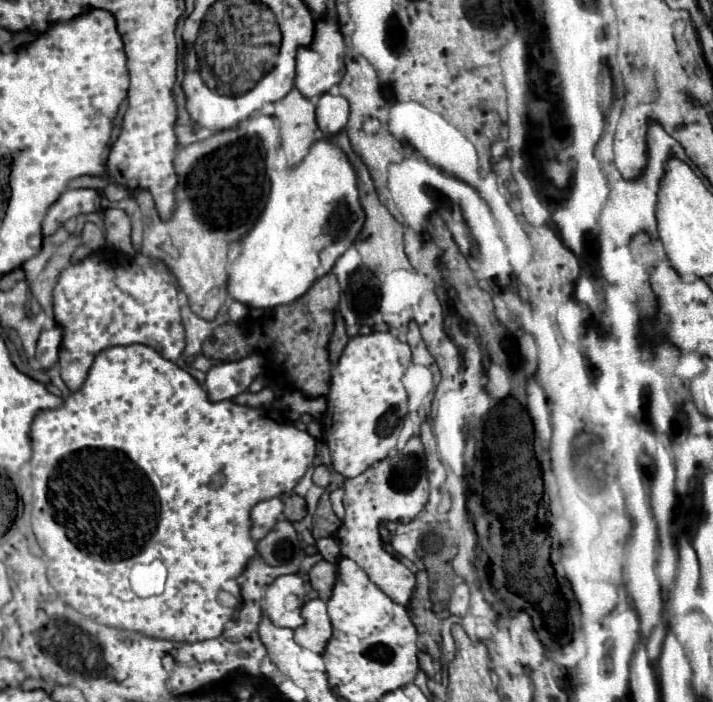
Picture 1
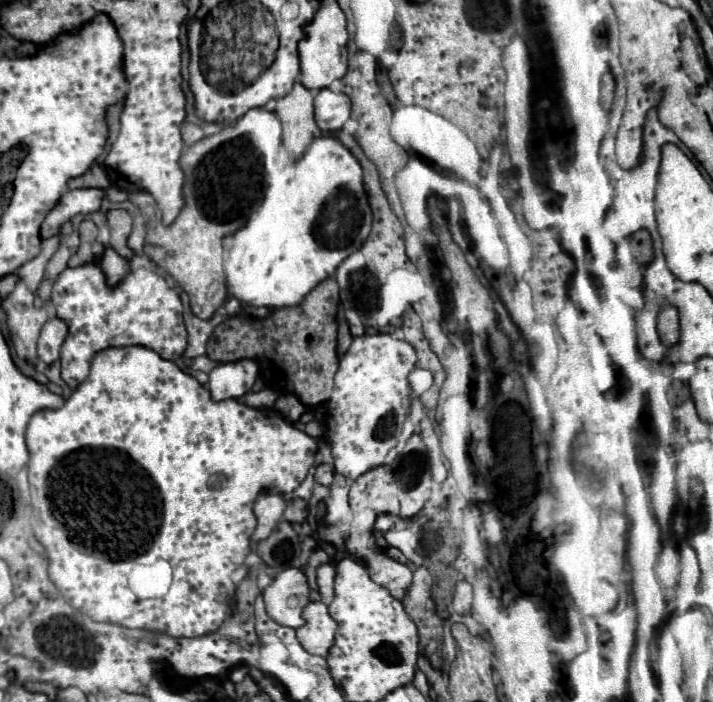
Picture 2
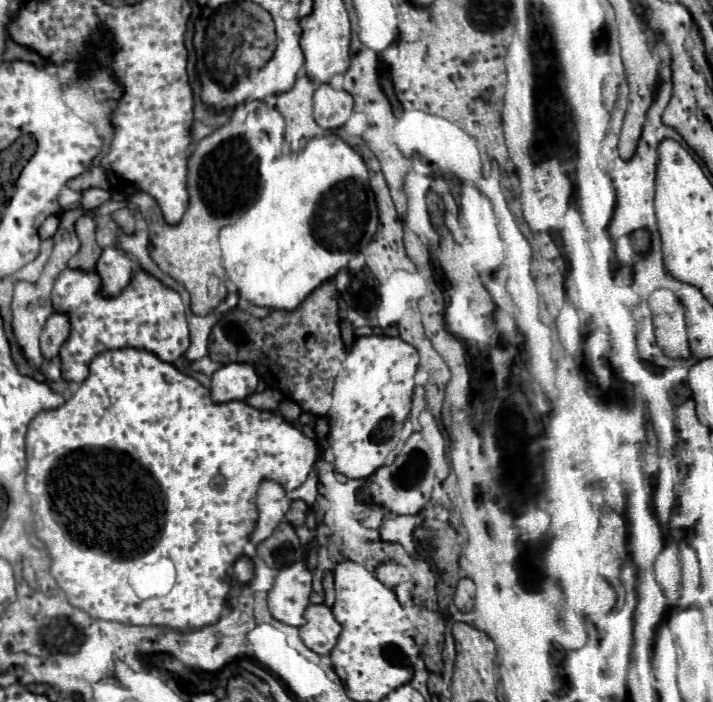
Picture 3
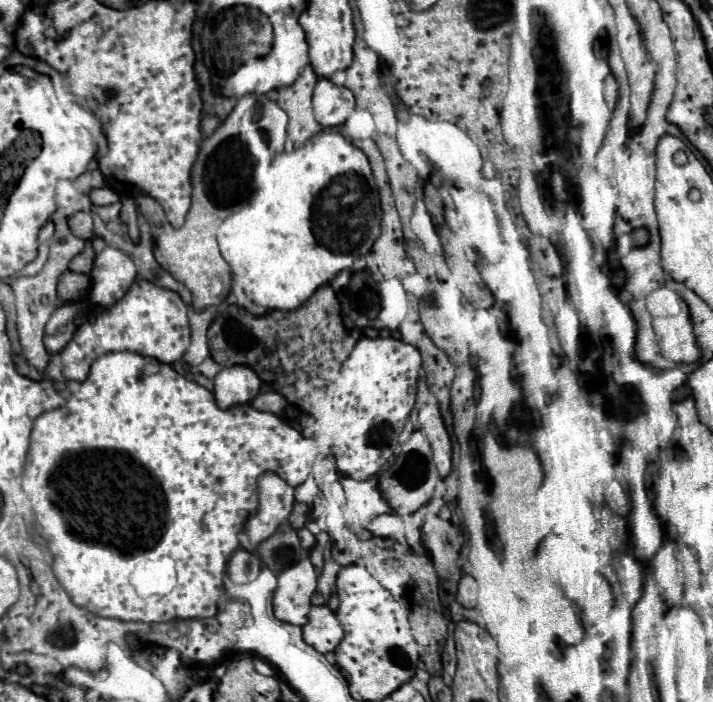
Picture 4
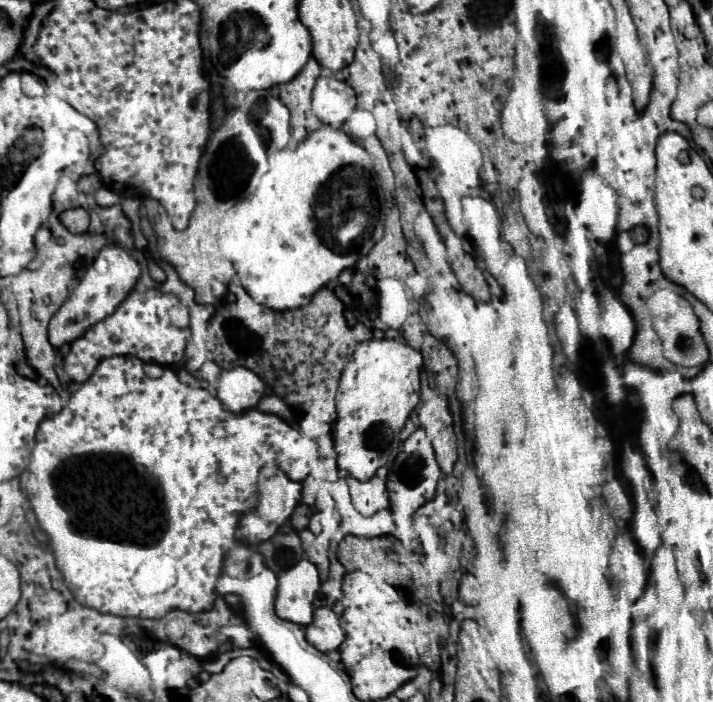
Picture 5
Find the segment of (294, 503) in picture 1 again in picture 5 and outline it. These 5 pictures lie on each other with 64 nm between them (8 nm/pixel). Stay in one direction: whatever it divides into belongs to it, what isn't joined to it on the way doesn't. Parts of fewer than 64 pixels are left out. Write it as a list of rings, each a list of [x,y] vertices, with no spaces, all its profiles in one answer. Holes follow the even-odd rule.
[[[298,504],[296,510],[294,510],[294,514],[292,514],[292,518],[290,518],[290,522],[292,522],[292,526],[296,530],[304,530],[304,528],[308,528],[310,516],[312,516],[312,510],[306,504]]]

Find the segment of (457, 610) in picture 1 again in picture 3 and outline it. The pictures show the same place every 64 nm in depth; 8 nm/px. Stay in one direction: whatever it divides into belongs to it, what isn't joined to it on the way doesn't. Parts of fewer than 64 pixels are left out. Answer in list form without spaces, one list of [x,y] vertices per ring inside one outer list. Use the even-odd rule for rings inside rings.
[[[462,578],[458,582],[458,588],[456,588],[454,604],[458,606],[458,610],[468,612],[474,606],[474,598],[476,598],[476,586],[474,586],[474,582],[470,578]]]

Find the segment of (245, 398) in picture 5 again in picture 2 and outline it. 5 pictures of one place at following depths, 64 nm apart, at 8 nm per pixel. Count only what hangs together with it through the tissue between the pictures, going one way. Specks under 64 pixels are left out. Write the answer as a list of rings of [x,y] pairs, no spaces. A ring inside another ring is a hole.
[[[238,360],[230,364],[220,364],[210,372],[208,390],[212,400],[242,398],[252,390],[258,376],[258,364],[254,360]]]

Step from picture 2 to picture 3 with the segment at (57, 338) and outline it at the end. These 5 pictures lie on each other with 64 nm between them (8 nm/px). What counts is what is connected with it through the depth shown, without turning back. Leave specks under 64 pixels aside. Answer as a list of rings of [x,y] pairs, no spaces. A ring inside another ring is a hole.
[[[54,312],[46,320],[46,326],[40,336],[40,346],[42,346],[44,358],[46,360],[54,358],[58,354],[60,346],[68,340],[68,336],[70,336],[70,316],[64,312]]]

